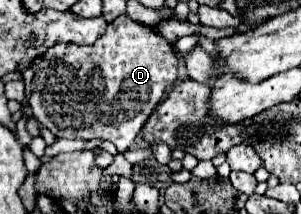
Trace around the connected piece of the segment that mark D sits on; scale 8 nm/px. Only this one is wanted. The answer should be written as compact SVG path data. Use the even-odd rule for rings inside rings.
M117 17L107 25L107 31L93 45L65 45L59 43L47 49L45 55L33 61L35 71L31 81L33 117L47 127L55 137L65 139L103 139L111 141L119 153L125 153L133 139L139 135L143 123L153 109L163 101L167 89L177 81L177 53L153 27L131 21L129 17Z

